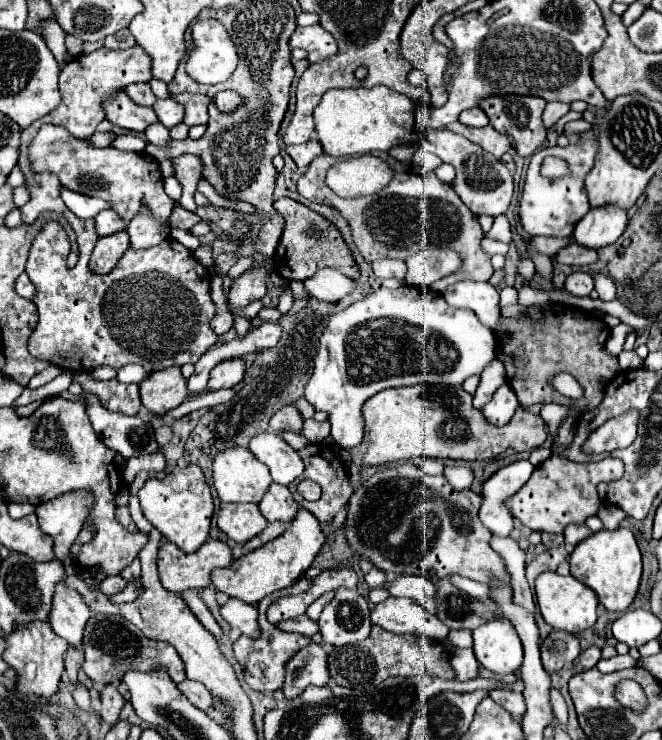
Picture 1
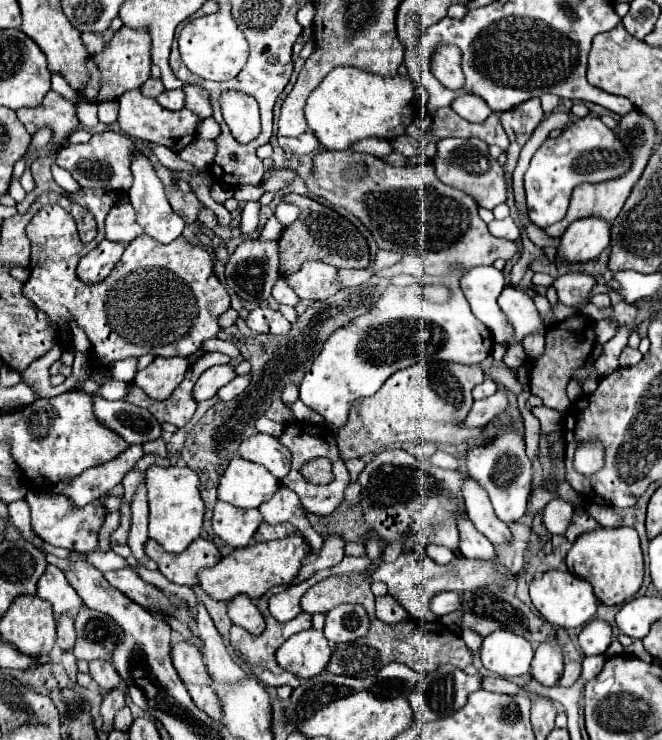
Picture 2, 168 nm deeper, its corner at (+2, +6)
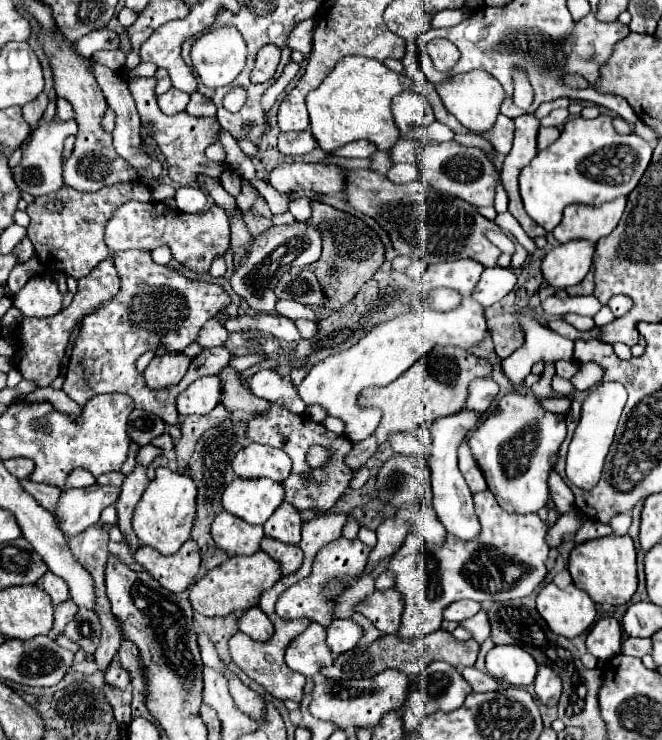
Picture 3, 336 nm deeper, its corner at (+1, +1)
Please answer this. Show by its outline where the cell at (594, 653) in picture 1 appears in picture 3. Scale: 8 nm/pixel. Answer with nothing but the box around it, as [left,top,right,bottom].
[587,616,621,660]

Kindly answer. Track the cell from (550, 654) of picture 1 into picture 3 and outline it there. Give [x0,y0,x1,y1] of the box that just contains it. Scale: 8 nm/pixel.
[535,666,563,706]

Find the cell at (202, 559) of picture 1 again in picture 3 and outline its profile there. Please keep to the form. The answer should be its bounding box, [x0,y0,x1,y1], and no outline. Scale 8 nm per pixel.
[135,540,201,594]

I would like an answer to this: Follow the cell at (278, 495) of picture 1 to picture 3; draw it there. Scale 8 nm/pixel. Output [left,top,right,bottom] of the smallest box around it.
[263,502,303,544]

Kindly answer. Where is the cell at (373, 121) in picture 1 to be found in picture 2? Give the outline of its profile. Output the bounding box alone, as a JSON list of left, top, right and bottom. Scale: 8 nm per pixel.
[304,67,414,149]

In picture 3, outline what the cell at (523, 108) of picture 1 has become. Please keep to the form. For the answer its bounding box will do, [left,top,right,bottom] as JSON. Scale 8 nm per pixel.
[501,114,547,238]

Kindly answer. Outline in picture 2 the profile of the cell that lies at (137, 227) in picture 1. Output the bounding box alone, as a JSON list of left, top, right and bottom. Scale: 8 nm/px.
[128,149,186,243]

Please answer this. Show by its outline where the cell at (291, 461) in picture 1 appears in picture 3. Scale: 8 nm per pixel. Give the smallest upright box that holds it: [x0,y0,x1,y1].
[233,444,291,482]

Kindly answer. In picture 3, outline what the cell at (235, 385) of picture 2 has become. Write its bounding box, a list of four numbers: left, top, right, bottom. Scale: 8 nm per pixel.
[247,370,305,414]

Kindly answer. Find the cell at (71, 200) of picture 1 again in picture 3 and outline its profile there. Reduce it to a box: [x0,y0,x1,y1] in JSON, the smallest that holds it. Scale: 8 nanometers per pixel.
[13,120,78,196]

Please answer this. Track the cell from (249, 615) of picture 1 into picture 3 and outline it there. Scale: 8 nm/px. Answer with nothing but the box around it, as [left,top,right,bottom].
[239,608,273,642]

